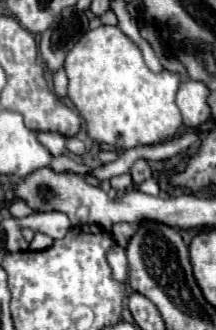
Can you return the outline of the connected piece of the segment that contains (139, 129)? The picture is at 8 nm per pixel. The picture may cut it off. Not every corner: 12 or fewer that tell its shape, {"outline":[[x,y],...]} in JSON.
{"outline":[[119,26],[65,58],[87,134],[123,150],[181,130],[177,72]]}

